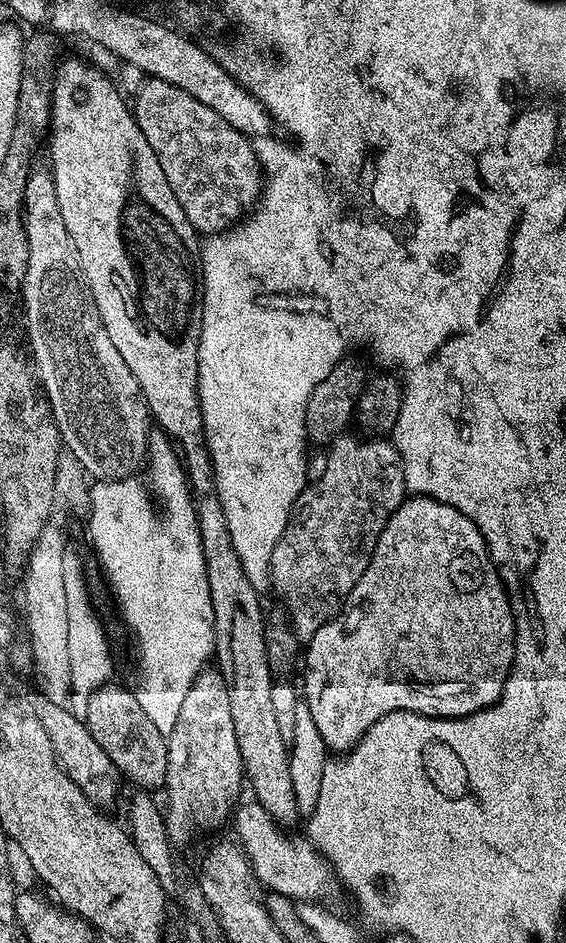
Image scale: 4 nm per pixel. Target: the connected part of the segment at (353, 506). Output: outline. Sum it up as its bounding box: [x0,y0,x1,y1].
[270,434,406,638]

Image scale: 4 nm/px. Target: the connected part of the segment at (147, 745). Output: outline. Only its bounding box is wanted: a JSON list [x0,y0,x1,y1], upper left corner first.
[86,682,168,790]

